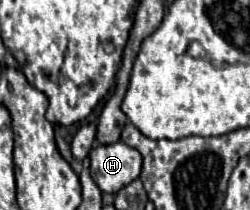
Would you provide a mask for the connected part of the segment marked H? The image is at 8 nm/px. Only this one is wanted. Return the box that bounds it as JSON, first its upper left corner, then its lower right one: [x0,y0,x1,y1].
[89,142,141,194]

